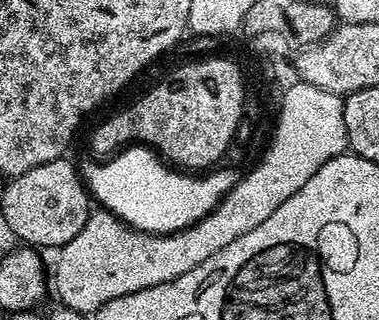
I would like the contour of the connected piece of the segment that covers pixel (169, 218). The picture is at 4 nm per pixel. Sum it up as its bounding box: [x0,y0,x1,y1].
[78,146,240,234]

